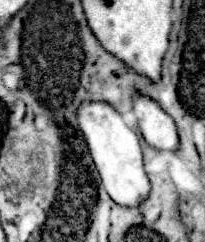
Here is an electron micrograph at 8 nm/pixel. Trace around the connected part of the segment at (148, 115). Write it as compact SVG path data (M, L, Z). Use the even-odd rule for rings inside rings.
M138 94L134 98L134 112L138 118L140 132L152 148L160 148L160 150L168 150L168 152L178 150L176 124L154 100Z

